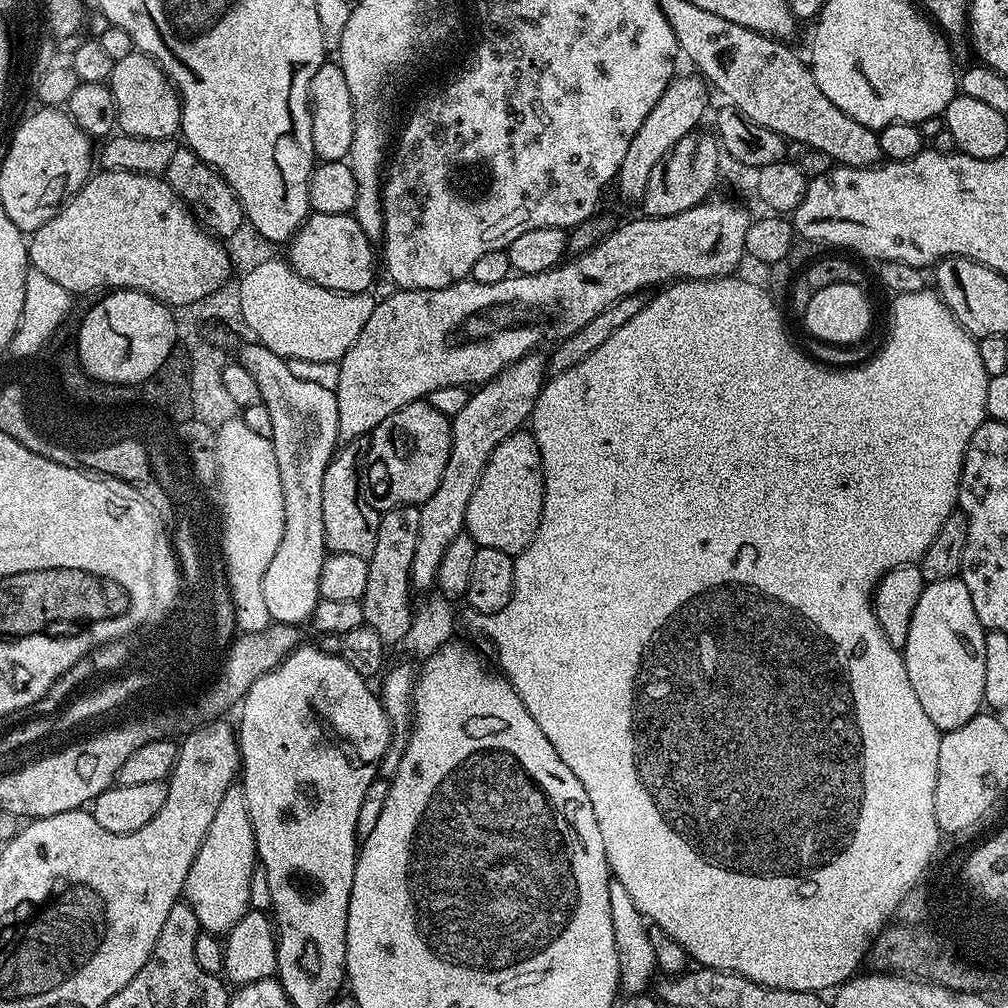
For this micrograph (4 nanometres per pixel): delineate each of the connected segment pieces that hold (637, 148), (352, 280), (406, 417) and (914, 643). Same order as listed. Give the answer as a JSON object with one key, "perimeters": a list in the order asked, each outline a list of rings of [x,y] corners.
{"perimeters":[[[[677,75],[666,86],[662,98],[646,114],[646,122],[642,122],[642,130],[634,134],[634,142],[630,142],[630,150],[626,150],[626,158],[622,158],[620,173],[616,175],[614,188],[620,191],[624,200],[638,202],[646,194],[646,184],[650,182],[650,170],[662,162],[662,158],[668,151],[679,142],[683,136],[688,135],[697,127],[696,124],[704,116],[708,108],[708,92],[710,88],[699,75]]],[[[312,212],[287,245],[286,259],[299,276],[335,292],[367,292],[376,280],[378,252],[355,215]]],[[[427,399],[415,400],[413,404],[402,406],[402,410],[398,410],[390,418],[386,418],[386,422],[382,422],[370,434],[368,441],[368,466],[366,469],[366,495],[370,506],[374,506],[374,510],[378,513],[389,512],[392,508],[401,508],[407,504],[421,505],[425,504],[430,498],[430,494],[434,494],[434,490],[438,490],[438,482],[442,482],[442,470],[446,470],[446,462],[450,458],[450,450],[452,449],[452,422],[449,417],[442,415],[438,410],[434,410],[434,406],[428,404]]],[[[957,578],[925,584],[922,598],[914,606],[914,618],[910,618],[910,634],[902,655],[910,686],[914,686],[926,718],[941,733],[970,722],[981,711],[986,682],[985,631],[978,622],[978,614],[974,614],[970,590],[962,581]]]]}

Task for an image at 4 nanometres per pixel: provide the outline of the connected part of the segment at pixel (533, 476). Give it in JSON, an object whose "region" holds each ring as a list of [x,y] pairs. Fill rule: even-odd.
{"region":[[[521,430],[502,441],[494,454],[490,454],[490,462],[486,462],[486,470],[474,494],[470,494],[470,506],[466,506],[467,535],[474,537],[479,547],[502,550],[515,558],[538,534],[543,501],[542,454],[531,431]]]}

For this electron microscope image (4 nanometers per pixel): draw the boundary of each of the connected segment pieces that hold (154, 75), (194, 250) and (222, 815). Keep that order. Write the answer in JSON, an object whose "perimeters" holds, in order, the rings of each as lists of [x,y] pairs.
{"perimeters":[[[[134,50],[128,57],[115,61],[110,87],[114,94],[116,123],[123,135],[143,140],[171,140],[180,132],[180,93],[159,64],[146,53]]],[[[100,170],[95,174],[89,175],[87,182],[76,191],[75,196],[71,197],[54,214],[54,218],[50,218],[50,222],[46,222],[39,230],[31,233],[28,240],[28,259],[35,271],[46,274],[46,278],[50,278],[50,282],[58,282],[58,286],[62,286],[67,292],[79,294],[79,292],[97,291],[96,293],[99,293],[101,290],[129,288],[130,290],[138,290],[139,292],[150,294],[154,299],[160,300],[169,306],[177,306],[176,304],[199,305],[201,300],[206,299],[208,295],[214,294],[223,284],[228,283],[234,272],[234,267],[225,245],[217,237],[213,236],[207,228],[198,223],[196,217],[192,215],[192,209],[170,187],[167,179],[159,176],[138,174],[137,172],[110,172],[107,170]]],[[[237,782],[222,798],[218,805],[218,814],[214,814],[214,822],[210,822],[210,830],[206,830],[206,838],[190,866],[190,874],[186,874],[183,899],[198,914],[201,929],[213,934],[227,934],[250,910],[250,878],[258,867],[256,855],[256,839],[254,826],[250,822],[250,810],[246,806],[246,794],[243,783]]]]}

